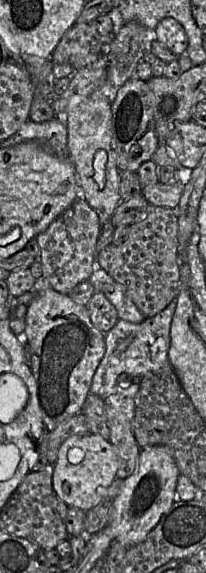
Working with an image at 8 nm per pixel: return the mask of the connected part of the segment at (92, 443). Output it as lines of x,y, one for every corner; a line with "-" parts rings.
94,433
78,434
66,439
58,450
54,463
53,489
69,507
88,511
97,506
105,491
117,478
118,458
107,439

